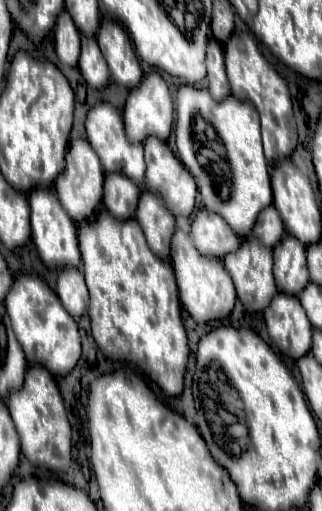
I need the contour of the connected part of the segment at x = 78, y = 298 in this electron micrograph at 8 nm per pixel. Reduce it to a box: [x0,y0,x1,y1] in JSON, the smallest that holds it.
[56,267,88,319]

